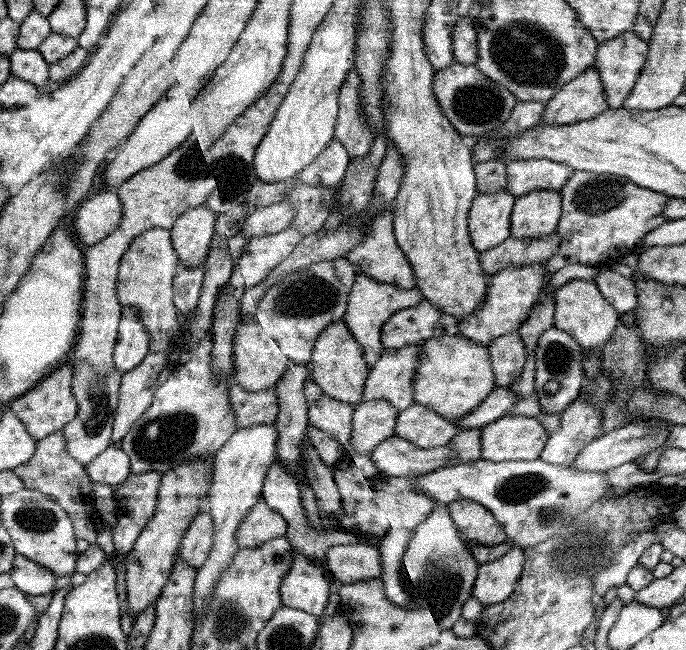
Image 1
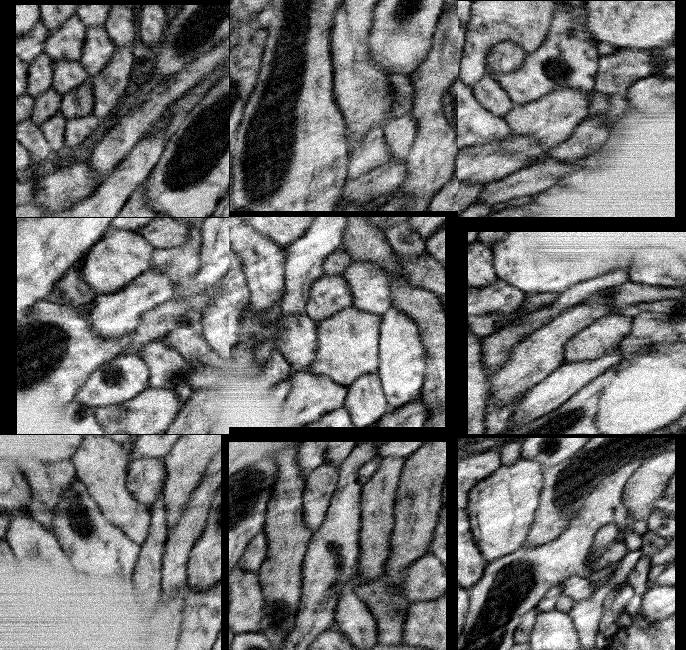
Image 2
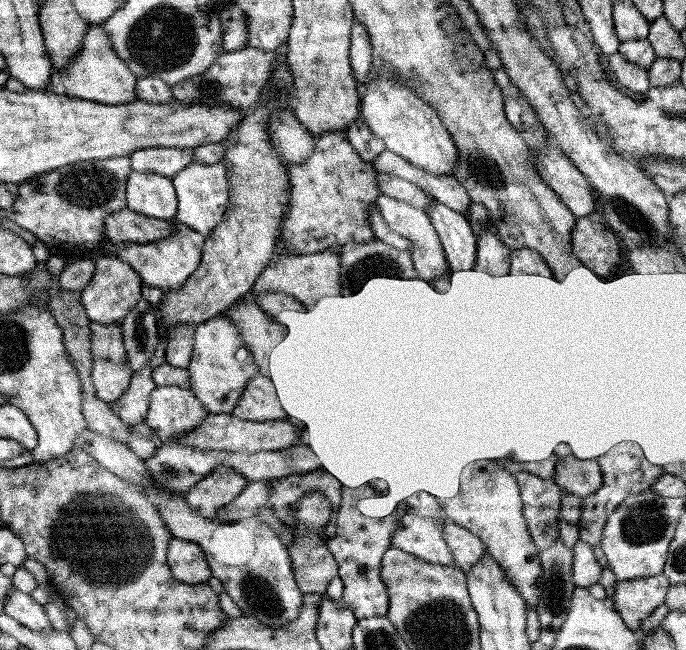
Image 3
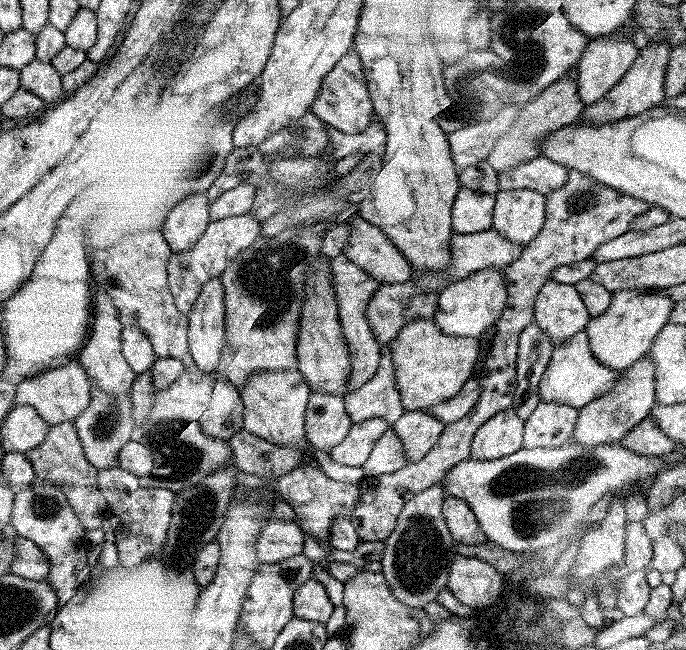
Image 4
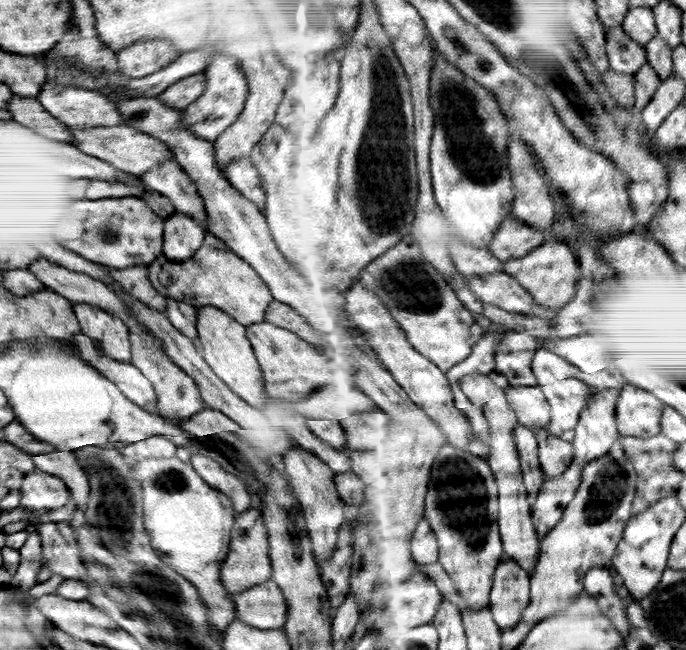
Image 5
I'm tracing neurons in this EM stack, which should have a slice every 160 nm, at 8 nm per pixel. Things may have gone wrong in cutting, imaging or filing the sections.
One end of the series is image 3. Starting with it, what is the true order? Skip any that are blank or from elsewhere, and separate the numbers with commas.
3, 1, 4, 5, 2

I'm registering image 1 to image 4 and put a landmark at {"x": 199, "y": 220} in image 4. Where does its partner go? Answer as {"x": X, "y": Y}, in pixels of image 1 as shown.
{"x": 209, "y": 216}

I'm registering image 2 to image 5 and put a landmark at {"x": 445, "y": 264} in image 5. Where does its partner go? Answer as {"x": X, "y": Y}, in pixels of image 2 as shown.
{"x": 221, "y": 248}

